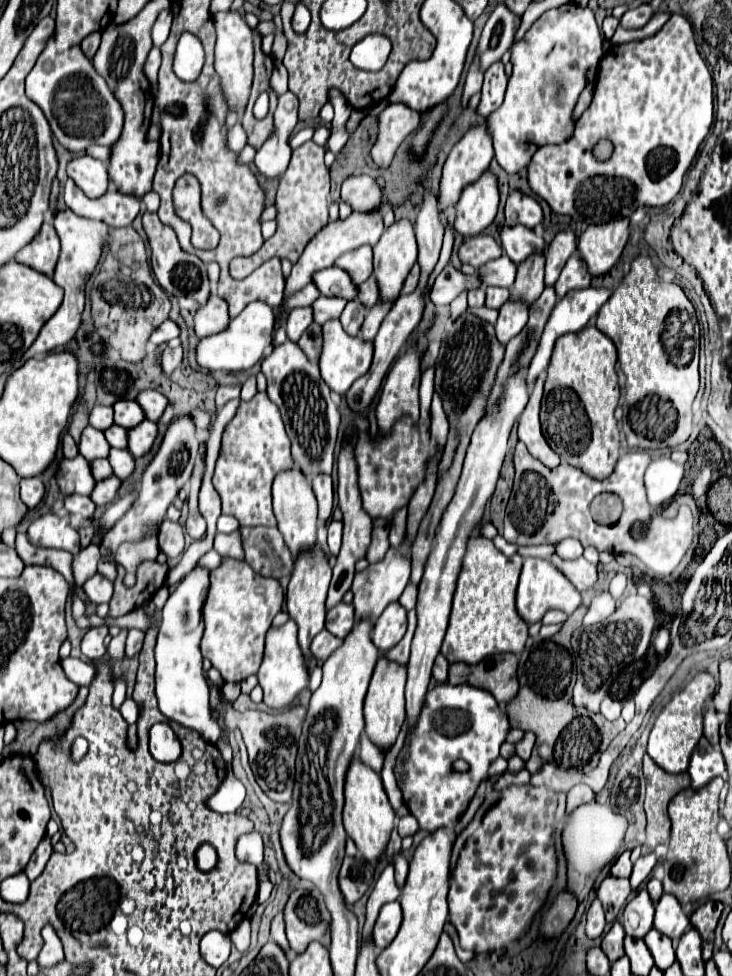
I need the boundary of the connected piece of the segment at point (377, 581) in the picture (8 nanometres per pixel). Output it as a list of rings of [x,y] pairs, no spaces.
[[[404,540],[400,550],[390,548],[382,562],[370,564],[364,572],[356,572],[354,582],[352,582],[356,618],[370,618],[370,622],[374,624],[378,620],[378,614],[382,614],[382,610],[390,602],[398,600],[402,596],[408,582],[410,582],[410,544],[408,544],[408,540]]]

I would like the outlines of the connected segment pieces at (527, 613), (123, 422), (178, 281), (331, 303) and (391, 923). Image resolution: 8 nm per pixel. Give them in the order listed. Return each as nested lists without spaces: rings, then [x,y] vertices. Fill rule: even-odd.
[[[524,558],[520,584],[518,584],[518,592],[516,592],[516,608],[518,608],[518,614],[522,618],[526,618],[528,624],[540,622],[542,616],[546,614],[546,610],[550,610],[550,608],[558,608],[566,614],[572,614],[580,604],[582,604],[580,592],[552,562],[542,560],[542,558]]]
[[[120,400],[114,404],[114,422],[122,428],[138,426],[138,422],[142,422],[144,418],[144,410],[134,400]]]
[[[150,212],[144,214],[142,224],[144,224],[144,230],[146,230],[148,240],[150,240],[150,248],[152,248],[150,264],[152,264],[152,270],[154,270],[158,284],[170,296],[190,296],[190,294],[202,290],[204,280],[206,280],[206,266],[198,256],[192,256],[180,248],[176,232],[172,230],[172,226],[160,222],[158,214],[150,214]]]
[[[320,296],[320,298],[312,304],[312,308],[314,308],[314,322],[324,324],[324,322],[328,322],[330,318],[340,318],[344,306],[346,306],[346,300],[344,300],[344,298]]]
[[[388,902],[382,906],[380,910],[380,916],[374,924],[374,940],[376,940],[376,946],[378,950],[384,950],[398,934],[398,928],[400,928],[400,922],[402,922],[402,906],[400,902]]]

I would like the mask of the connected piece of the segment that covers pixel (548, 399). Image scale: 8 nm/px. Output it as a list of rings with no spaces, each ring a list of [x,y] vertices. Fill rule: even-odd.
[[[596,326],[558,338],[544,384],[542,430],[552,450],[564,462],[596,480],[608,478],[620,458],[620,430],[614,418],[618,398],[620,386],[612,340]]]

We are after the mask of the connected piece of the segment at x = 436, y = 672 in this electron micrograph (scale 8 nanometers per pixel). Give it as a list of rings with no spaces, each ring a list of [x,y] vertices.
[[[438,654],[438,656],[436,656],[436,666],[434,666],[434,670],[432,670],[432,676],[434,676],[438,682],[446,682],[446,678],[448,678],[448,668],[450,668],[450,664],[446,662],[446,658],[444,658],[442,654]]]

